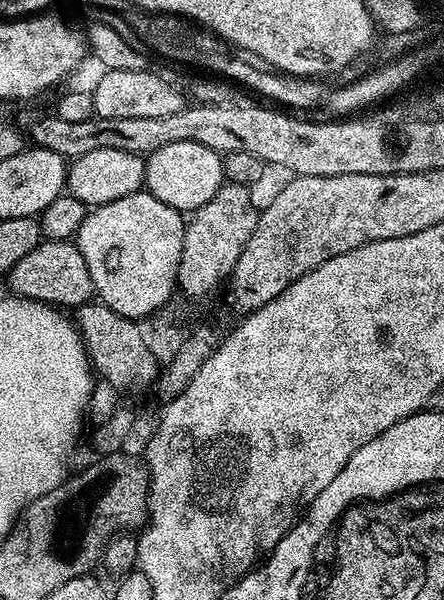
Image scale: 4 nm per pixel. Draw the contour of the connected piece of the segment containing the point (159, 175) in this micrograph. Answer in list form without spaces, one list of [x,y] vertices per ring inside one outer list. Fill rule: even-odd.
[[[167,143],[167,147],[159,147],[159,151],[145,158],[144,188],[159,203],[167,203],[182,211],[192,211],[203,207],[212,199],[221,186],[226,184],[225,163],[222,154],[211,147],[203,147],[203,143]]]

